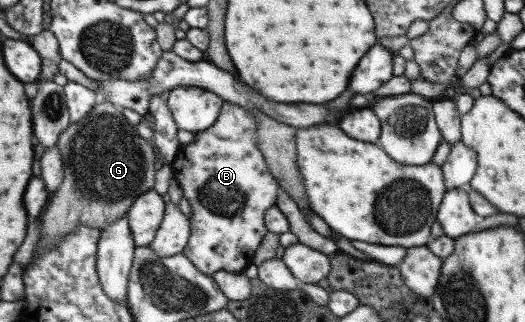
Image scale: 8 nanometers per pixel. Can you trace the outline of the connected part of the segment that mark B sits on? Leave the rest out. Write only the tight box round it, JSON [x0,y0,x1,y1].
[170,101,281,277]

